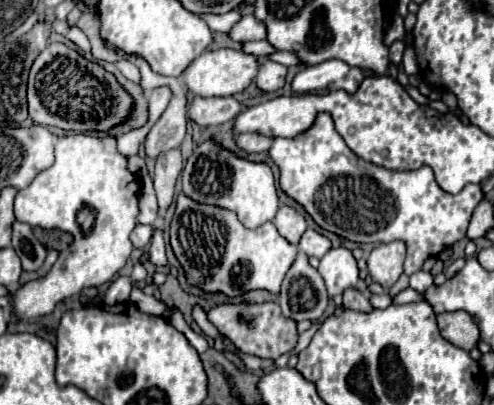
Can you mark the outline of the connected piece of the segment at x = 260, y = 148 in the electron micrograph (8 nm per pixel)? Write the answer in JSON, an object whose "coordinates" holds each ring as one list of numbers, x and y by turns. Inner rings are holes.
{"coordinates":[[240,134,238,146,244,148,246,152,264,152,268,150,268,146,272,146,272,138,264,134]]}

